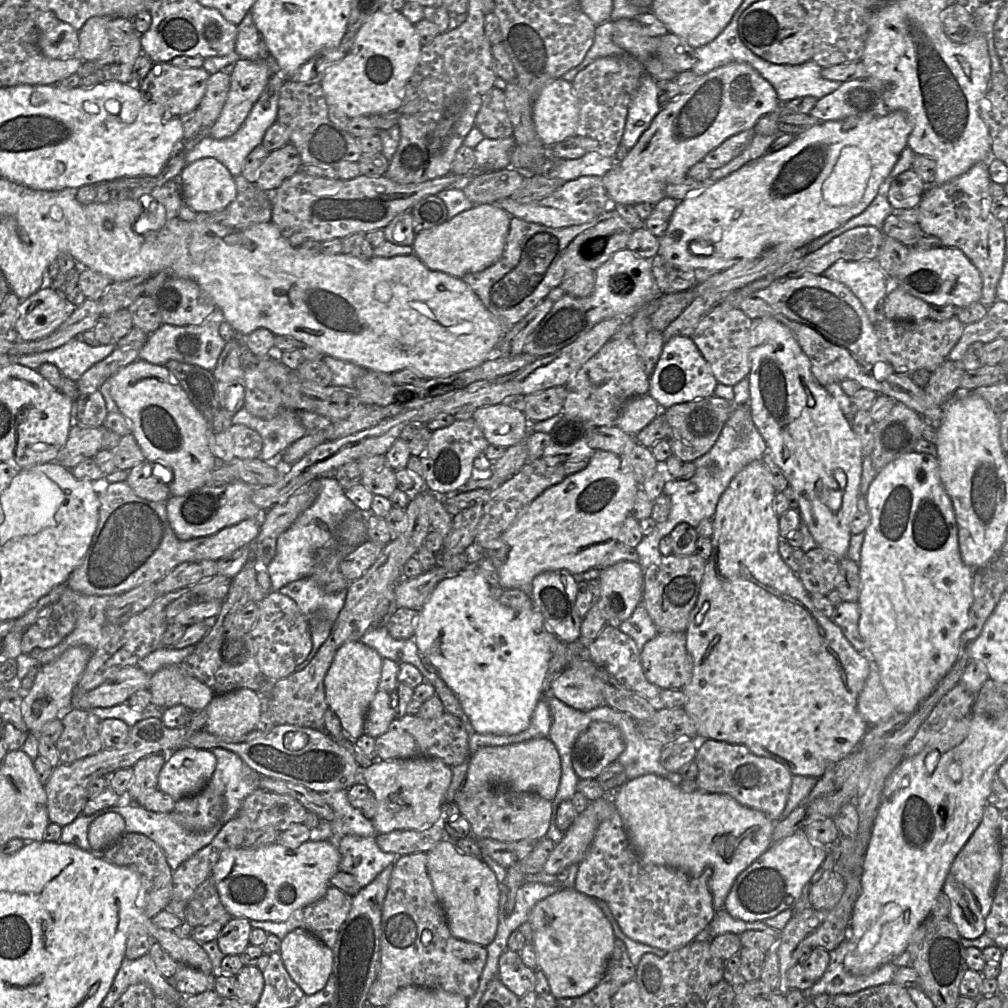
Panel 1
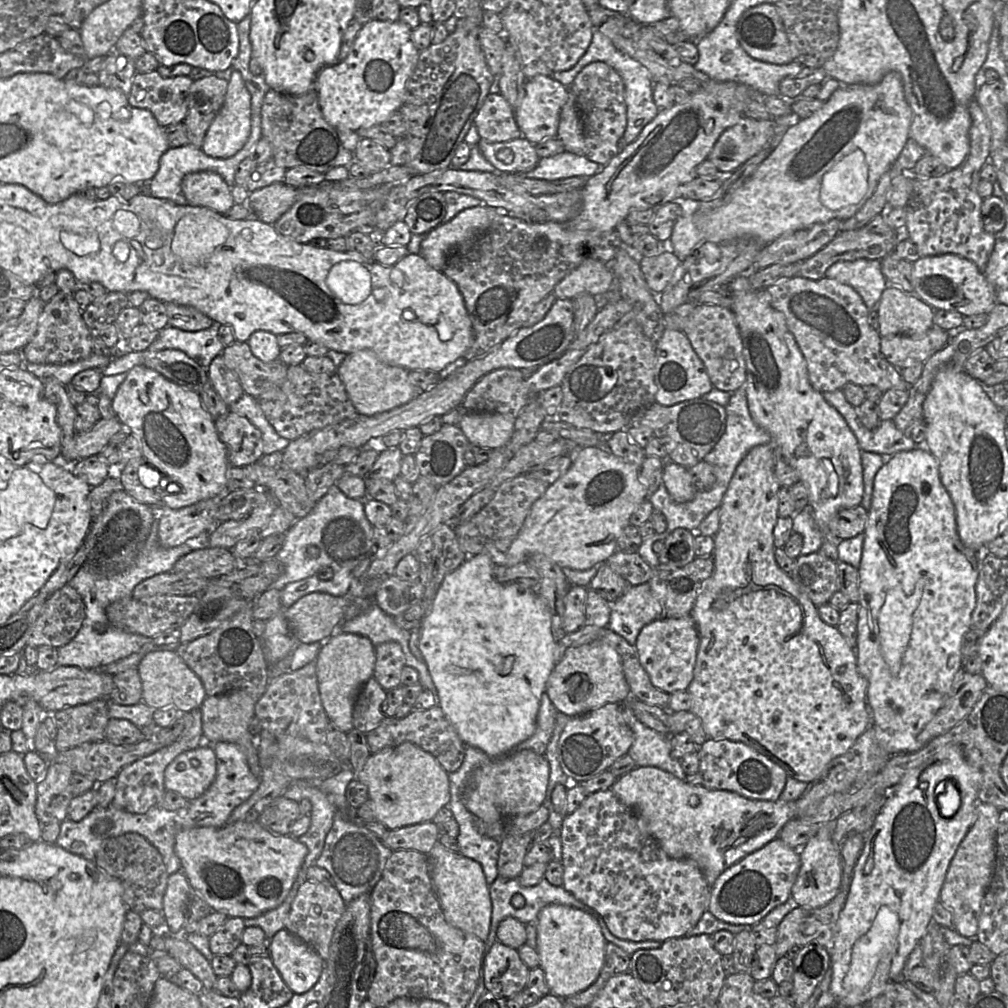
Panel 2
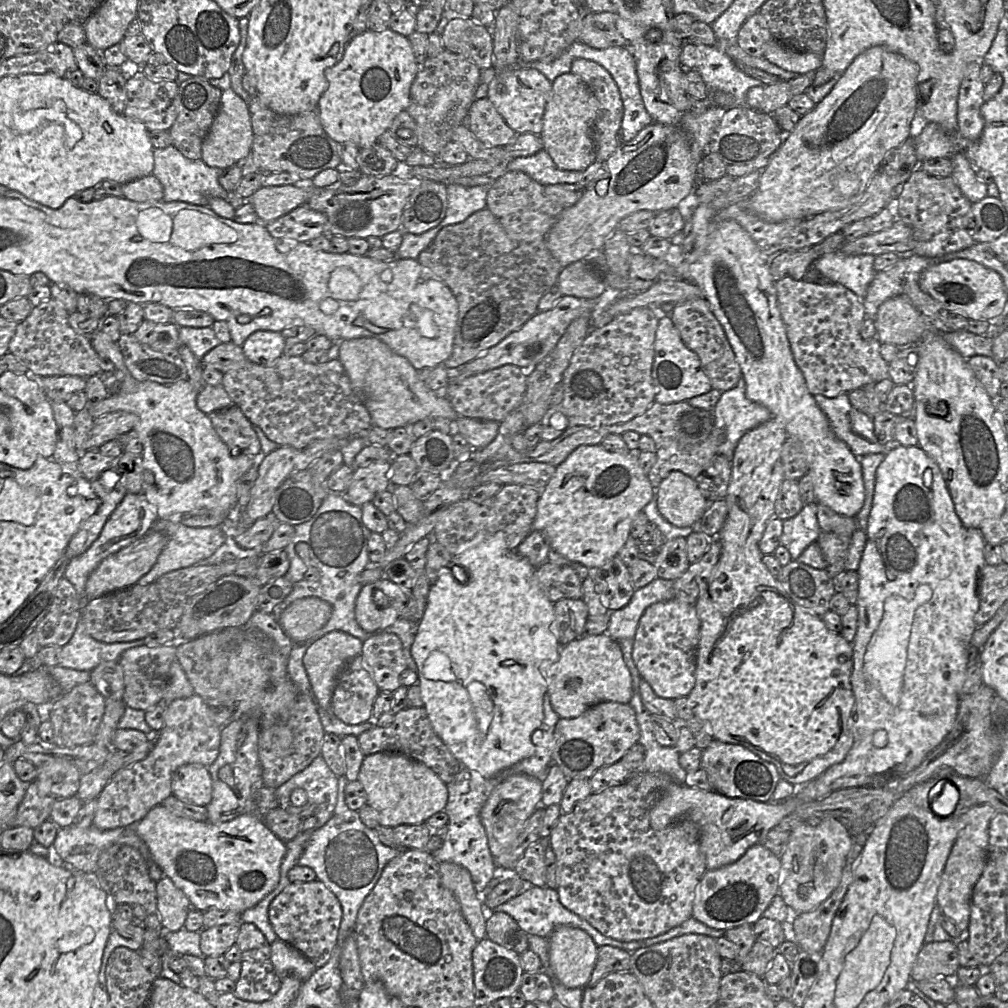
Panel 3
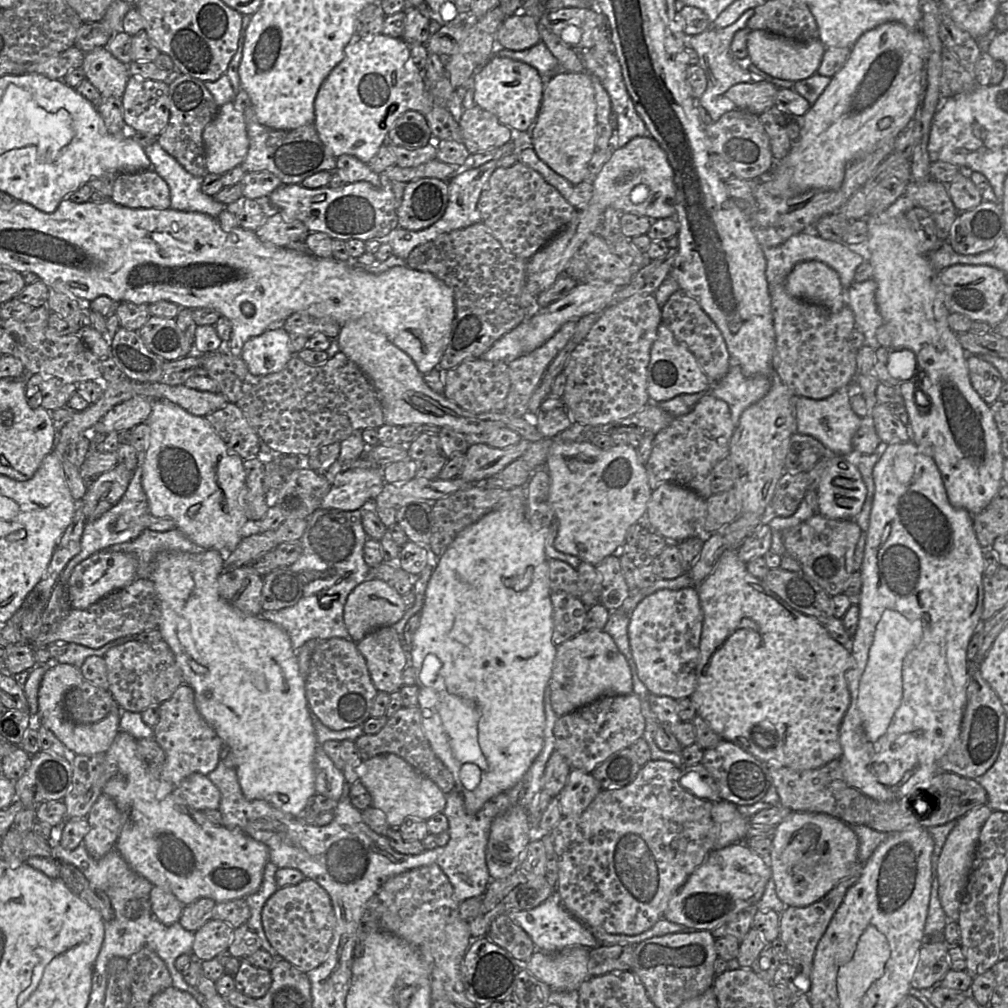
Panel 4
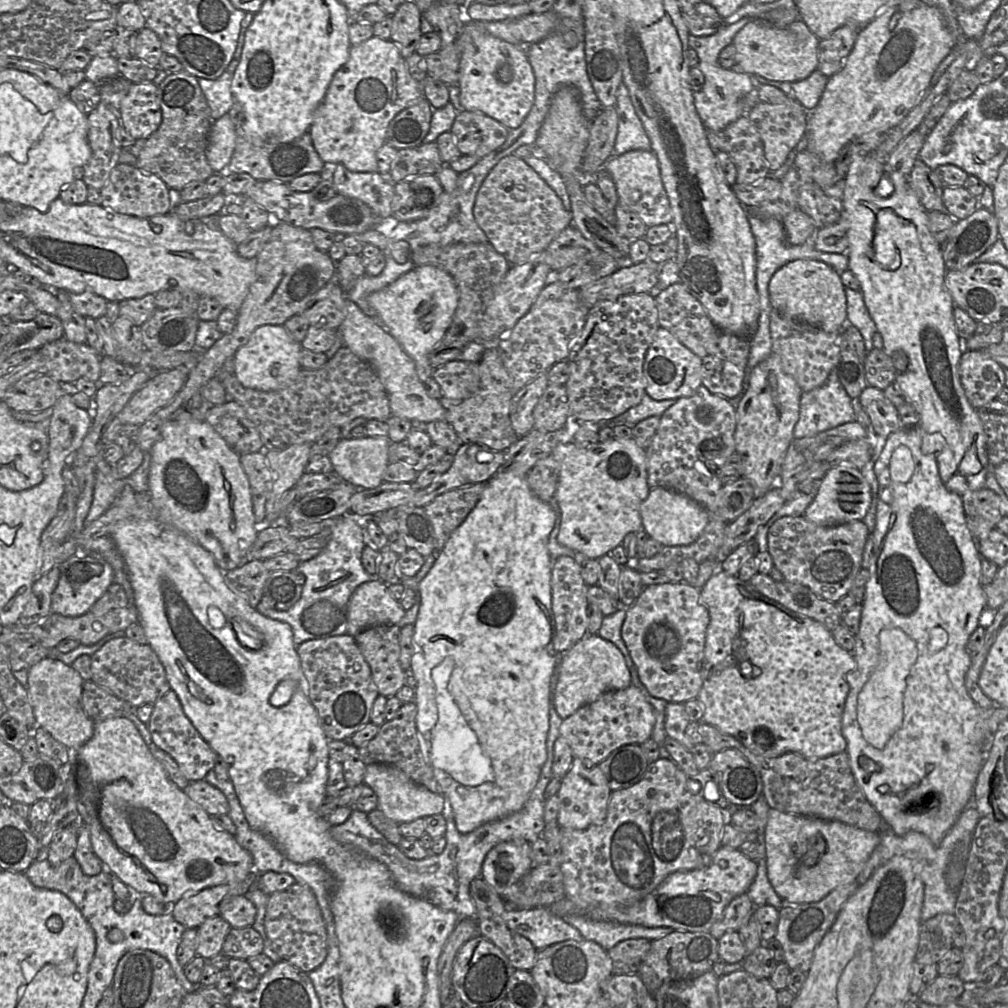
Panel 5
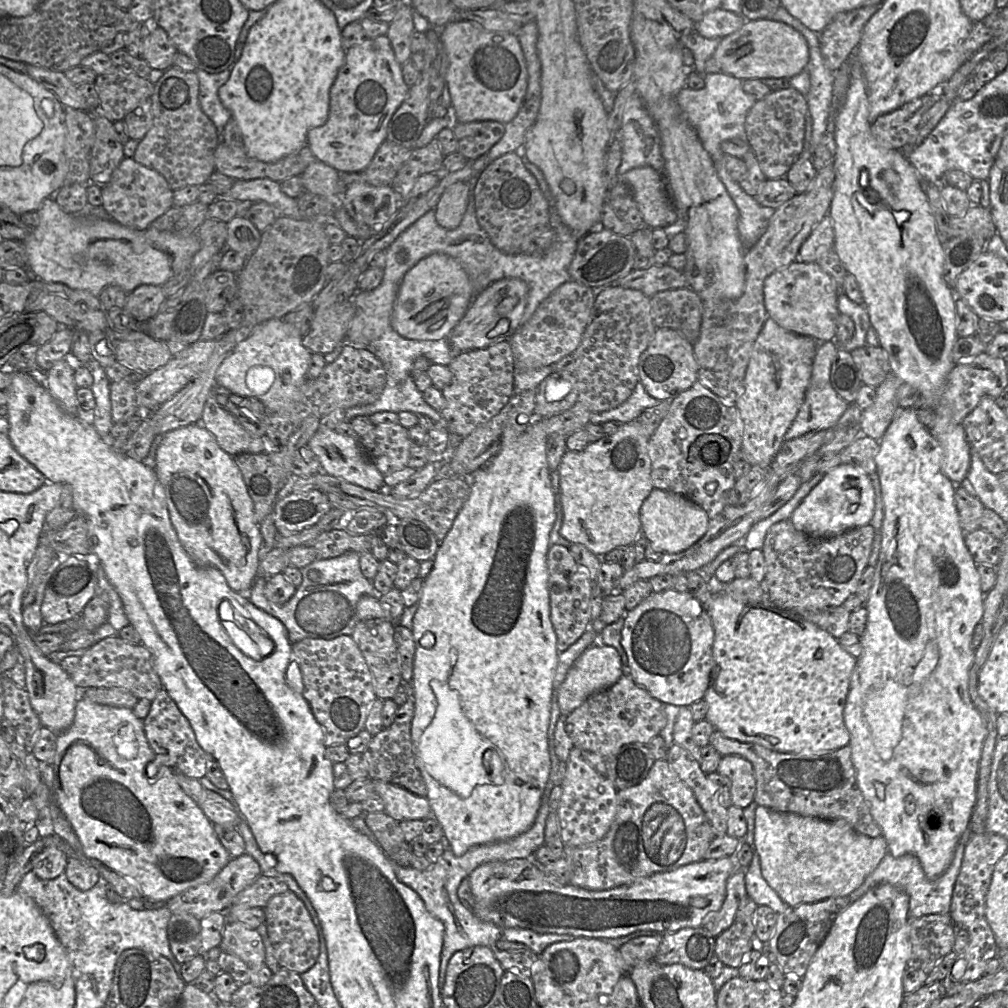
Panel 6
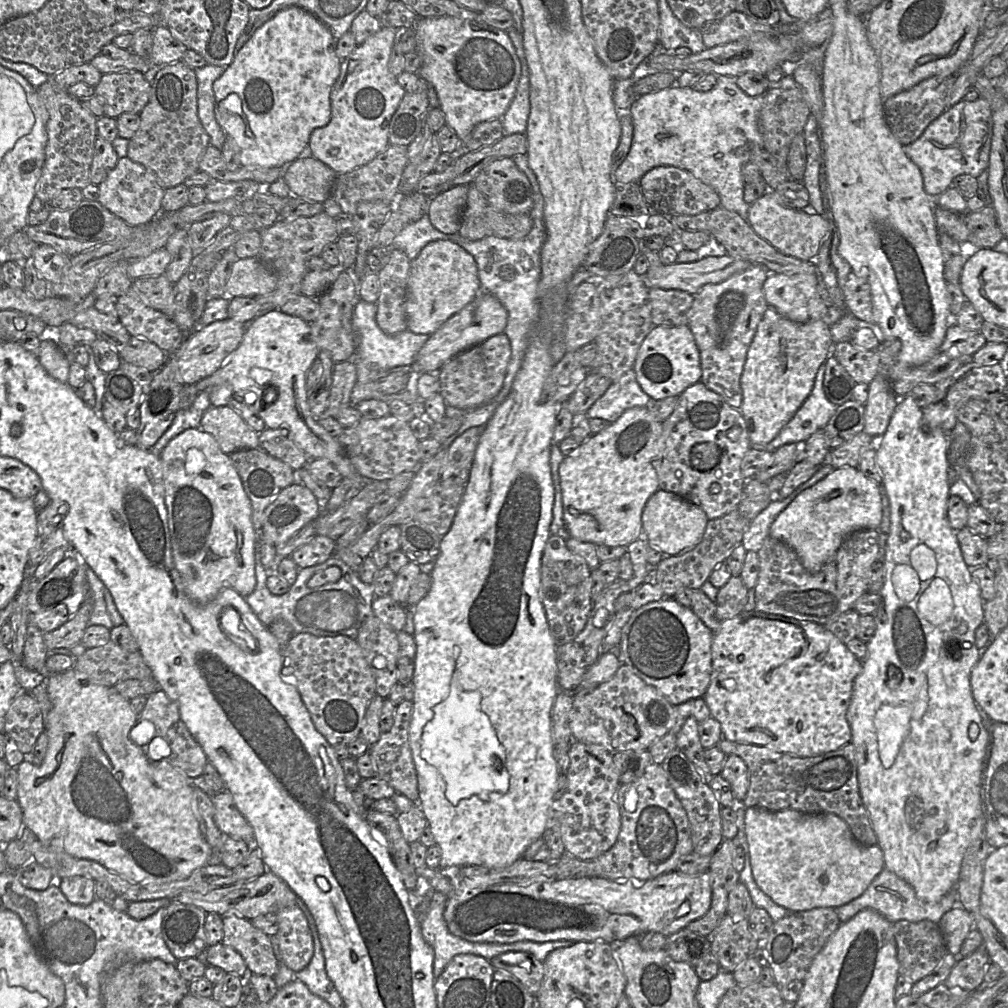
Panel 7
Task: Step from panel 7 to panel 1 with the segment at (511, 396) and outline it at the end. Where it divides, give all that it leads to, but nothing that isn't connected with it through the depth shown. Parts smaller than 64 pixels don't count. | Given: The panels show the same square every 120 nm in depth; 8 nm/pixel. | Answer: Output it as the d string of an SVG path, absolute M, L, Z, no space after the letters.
M464 569L458 575L443 579L436 585L419 611L413 637L420 653L430 662L443 681L459 699L465 715L476 732L480 734L514 735L528 728L534 709L544 695L545 677L548 663L552 657L552 653L546 643L546 624L541 612L537 608L517 611L501 605L492 597L483 575Z

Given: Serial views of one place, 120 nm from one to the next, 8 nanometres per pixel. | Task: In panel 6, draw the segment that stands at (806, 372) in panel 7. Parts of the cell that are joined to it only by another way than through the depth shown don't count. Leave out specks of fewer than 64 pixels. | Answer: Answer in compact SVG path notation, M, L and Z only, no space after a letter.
M770 317L765 321L751 351L743 392L735 404L743 422L742 450L752 466L770 467L784 443L785 434L804 401L819 343L811 337L782 328Z

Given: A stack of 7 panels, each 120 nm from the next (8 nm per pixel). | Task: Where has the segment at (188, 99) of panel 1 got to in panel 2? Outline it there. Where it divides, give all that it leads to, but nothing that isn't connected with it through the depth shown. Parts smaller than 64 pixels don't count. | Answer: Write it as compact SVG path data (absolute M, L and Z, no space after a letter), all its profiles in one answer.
M156 70L136 73L128 103L132 107L149 110L160 126L168 127L183 122L192 83L189 76L164 78Z

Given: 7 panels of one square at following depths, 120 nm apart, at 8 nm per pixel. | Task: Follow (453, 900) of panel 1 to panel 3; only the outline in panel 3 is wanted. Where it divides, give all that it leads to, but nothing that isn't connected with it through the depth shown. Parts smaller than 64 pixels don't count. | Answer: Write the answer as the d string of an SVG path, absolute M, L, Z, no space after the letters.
M440 862L442 884L448 888L460 904L461 911L478 940L486 938L487 908L482 896L473 885L471 874L465 867L453 862Z

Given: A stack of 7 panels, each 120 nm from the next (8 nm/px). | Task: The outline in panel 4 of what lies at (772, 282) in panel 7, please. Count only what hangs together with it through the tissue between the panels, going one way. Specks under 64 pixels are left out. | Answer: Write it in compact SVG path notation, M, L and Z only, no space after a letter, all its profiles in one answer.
M823 262L796 264L786 278L785 288L790 295L820 305L833 313L846 306L846 293L838 273Z

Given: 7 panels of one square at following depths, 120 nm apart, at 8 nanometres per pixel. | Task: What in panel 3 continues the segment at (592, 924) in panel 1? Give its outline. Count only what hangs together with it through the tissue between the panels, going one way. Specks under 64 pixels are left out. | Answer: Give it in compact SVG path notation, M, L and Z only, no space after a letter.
M561 925L548 941L553 977L568 988L586 987L597 960L598 946L592 937L582 929Z

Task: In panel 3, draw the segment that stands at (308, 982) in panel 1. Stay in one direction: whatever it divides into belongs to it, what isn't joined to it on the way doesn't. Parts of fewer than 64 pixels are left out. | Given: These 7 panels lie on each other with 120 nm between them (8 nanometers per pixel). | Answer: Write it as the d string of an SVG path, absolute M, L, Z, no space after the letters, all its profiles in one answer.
M279 938L270 944L270 949L270 961L279 976L293 975L304 982L317 969L311 960Z

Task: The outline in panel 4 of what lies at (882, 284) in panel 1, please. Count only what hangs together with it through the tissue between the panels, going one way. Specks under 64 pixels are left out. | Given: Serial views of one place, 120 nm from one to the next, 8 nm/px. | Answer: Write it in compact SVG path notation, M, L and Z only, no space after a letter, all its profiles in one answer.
M804 231L793 235L781 245L762 248L766 258L766 279L768 282L771 301L774 300L774 290L777 285L785 284L786 278L794 266L801 262L819 261L834 269L840 278L845 291L854 283L857 268L865 261L861 252L852 251L842 242L833 242L822 238L812 231Z

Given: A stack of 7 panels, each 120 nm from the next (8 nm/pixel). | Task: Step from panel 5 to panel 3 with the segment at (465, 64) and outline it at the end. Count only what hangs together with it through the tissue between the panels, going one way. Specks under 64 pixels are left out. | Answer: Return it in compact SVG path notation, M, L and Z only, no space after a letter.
M514 67L498 72L488 85L487 98L493 103L507 125L517 134L540 135L545 106L552 82L541 72L529 67Z

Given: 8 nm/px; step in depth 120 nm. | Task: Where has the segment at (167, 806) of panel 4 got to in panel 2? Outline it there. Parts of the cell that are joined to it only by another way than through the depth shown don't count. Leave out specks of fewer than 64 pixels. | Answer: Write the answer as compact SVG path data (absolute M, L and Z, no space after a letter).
M236 821L221 827L181 830L175 852L192 889L217 912L253 918L280 906L287 898L308 854L307 846L288 835L277 835L258 821Z

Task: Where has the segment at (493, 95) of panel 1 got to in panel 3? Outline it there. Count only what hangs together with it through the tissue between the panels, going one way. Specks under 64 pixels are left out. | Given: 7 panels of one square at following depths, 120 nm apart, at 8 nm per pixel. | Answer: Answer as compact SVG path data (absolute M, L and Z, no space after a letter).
M487 97L474 100L466 117L466 126L487 146L504 147L517 135Z

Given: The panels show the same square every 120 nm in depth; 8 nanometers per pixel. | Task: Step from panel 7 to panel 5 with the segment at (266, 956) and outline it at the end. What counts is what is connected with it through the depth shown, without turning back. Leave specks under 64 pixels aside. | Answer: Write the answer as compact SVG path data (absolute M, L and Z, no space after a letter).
M252 927L232 928L222 946L222 952L229 958L247 960L263 952L263 939Z

